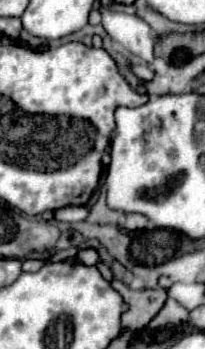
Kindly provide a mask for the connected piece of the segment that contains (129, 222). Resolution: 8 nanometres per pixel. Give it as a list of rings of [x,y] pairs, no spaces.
[[[126,213],[126,221],[124,221],[124,229],[126,231],[138,231],[138,229],[146,229],[148,227],[148,219],[140,213]]]

